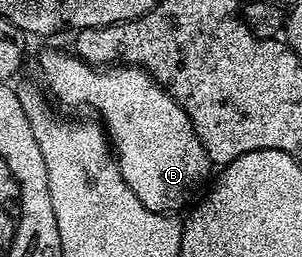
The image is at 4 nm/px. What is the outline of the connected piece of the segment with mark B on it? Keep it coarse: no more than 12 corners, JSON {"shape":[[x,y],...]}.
{"shape":[[38,58],[59,107],[95,110],[144,208],[211,177],[182,105],[145,70]]}

